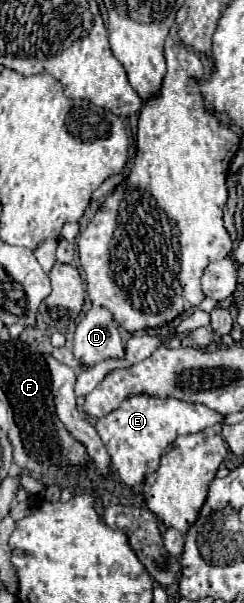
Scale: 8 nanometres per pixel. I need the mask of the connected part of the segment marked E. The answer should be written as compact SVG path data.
M132 396L124 400L118 410L100 418L96 422L96 430L108 448L108 454L112 458L112 468L118 472L120 480L128 486L136 486L146 478L146 474L156 472L160 456L178 436L194 434L220 422L224 422L224 416L206 408L204 404L180 402L174 398Z

